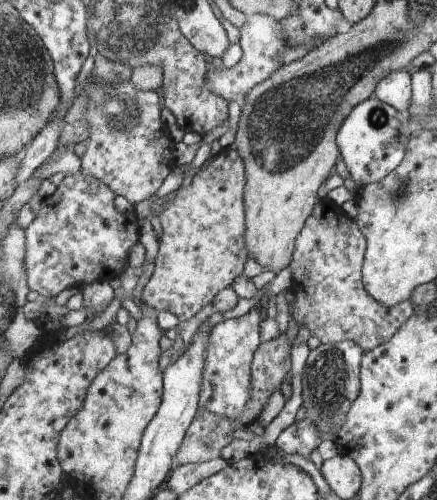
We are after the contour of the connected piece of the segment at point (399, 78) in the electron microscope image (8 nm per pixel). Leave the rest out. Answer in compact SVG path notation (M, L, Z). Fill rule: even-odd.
M402 69L399 72L391 72L390 75L383 76L375 88L373 97L390 105L393 109L397 109L398 112L407 111L411 99L407 70Z

